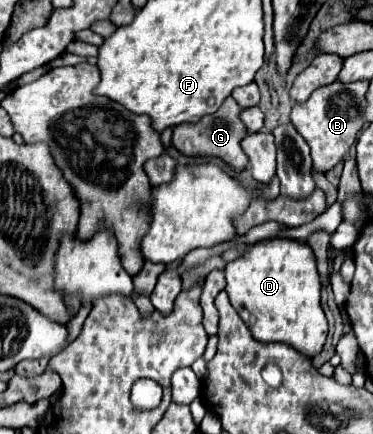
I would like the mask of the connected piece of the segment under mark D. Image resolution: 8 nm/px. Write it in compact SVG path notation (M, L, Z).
M281 238L261 240L239 260L227 264L225 278L229 302L249 326L255 340L293 346L307 358L313 358L323 350L327 318L319 304L319 272L313 250L307 244Z

